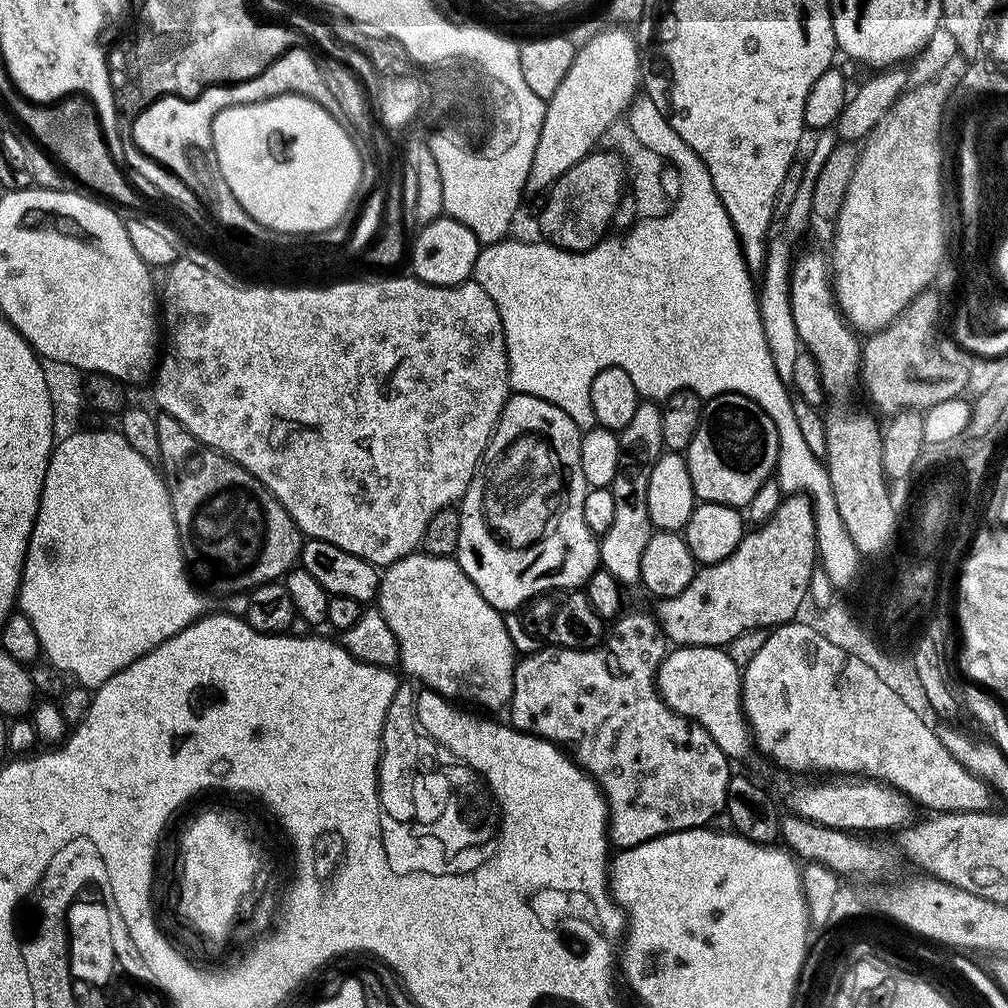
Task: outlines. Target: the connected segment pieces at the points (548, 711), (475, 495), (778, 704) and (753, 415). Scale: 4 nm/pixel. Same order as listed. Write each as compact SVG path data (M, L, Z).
M651 611L627 612L616 616L612 624L614 625L613 628L611 625L610 631L603 637L602 643L595 648L544 646L537 651L521 655L516 661L516 669L514 670L514 690L510 705L512 727L563 748L576 761L576 765L583 768L600 785L600 790L608 801L608 838L611 847L616 850L642 846L642 842L650 842L654 838L665 836L671 832L681 832L682 830L711 825L713 823L711 820L725 811L728 783L734 775L733 769L728 769L730 761L727 754L718 750L718 742L714 742L714 738L710 738L710 734L705 728L698 726L693 720L686 719L685 716L678 715L656 691L656 672L666 655L666 639L655 615Z
M512 394L476 468L470 486L458 504L462 534L458 534L455 561L478 586L478 594L501 613L523 609L527 600L551 588L576 590L587 585L600 564L600 545L587 528L583 500L589 486L582 478L581 430L558 406L530 394Z
M791 622L773 627L766 642L762 642L759 650L751 653L747 664L743 665L740 693L755 747L761 748L780 768L878 780L901 792L919 807L921 804L929 808L927 811L932 814L987 812L993 807L993 789L966 770L942 746L933 725L922 722L861 658L834 646L829 639L807 626Z
M737 392L711 397L704 405L698 434L694 434L694 442L690 442L686 453L690 482L697 497L710 504L728 504L732 508L743 509L750 498L758 494L762 482L773 479L779 445L778 430L774 430L774 422L753 400Z

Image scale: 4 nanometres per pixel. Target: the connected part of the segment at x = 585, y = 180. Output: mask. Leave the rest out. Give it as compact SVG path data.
M593 150L574 166L570 166L546 192L548 201L540 212L540 232L547 243L565 248L568 252L585 252L600 240L605 239L607 228L612 224L612 215L618 206L619 198L626 192L626 165L615 151Z

